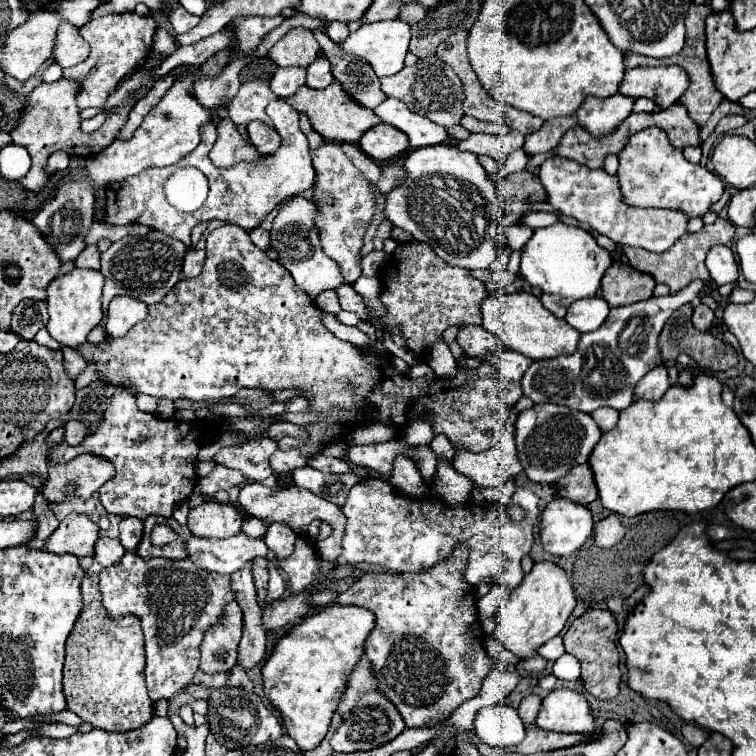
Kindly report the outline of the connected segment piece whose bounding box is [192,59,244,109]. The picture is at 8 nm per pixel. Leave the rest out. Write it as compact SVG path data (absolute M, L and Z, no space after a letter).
M236 59L234 63L228 63L216 77L196 79L192 85L192 95L204 109L214 109L226 103L240 87L240 79L236 77L242 67L244 67L242 59Z

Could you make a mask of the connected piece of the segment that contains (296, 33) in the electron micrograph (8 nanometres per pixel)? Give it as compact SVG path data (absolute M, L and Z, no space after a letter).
M304 27L290 29L270 51L268 57L278 65L278 67L308 67L316 55L320 53L320 47L314 39L314 33Z

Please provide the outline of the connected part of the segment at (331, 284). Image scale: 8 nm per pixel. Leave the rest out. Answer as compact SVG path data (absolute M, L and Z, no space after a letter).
M294 197L284 201L284 205L286 207L278 213L274 227L270 231L270 243L272 243L272 249L280 253L278 261L290 271L296 285L304 289L312 301L316 301L318 293L326 289L338 289L346 281L340 273L338 263L324 255L320 239L318 239L318 231L314 231L314 215L316 215L314 201L304 197Z

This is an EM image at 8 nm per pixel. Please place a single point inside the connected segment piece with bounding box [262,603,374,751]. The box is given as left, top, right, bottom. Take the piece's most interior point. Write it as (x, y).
(308, 669)

